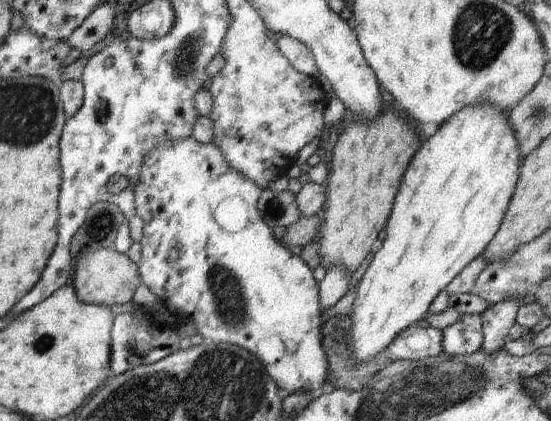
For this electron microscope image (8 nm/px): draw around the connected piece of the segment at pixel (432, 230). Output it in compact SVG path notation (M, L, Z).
M476 104L466 106L450 116L442 125L439 125L436 133L430 136L426 142L419 145L417 152L414 154L410 165L404 172L402 181L400 182L392 209L386 224L386 237L382 243L382 247L378 250L370 263L366 272L357 283L356 298L354 302L354 309L352 312L353 327L350 335L347 338L349 343L349 352L352 353L351 358L355 362L363 362L369 360L380 352L386 353L387 347L391 341L399 335L399 333L416 323L419 319L425 317L429 312L432 300L468 265L474 261L479 255L483 255L485 247L492 241L498 229L500 229L504 214L511 202L514 190L519 178L520 166L523 159L521 159L521 151L515 133L513 132L513 125L507 118L508 111L502 111L499 107L489 104Z

